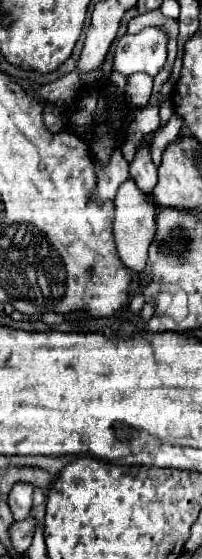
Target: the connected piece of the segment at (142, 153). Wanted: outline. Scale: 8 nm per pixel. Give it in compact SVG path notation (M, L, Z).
M143 144L137 150L135 160L131 162L131 180L137 184L137 188L145 196L149 196L149 198L153 196L153 188L157 184L157 168L149 156L149 144Z

